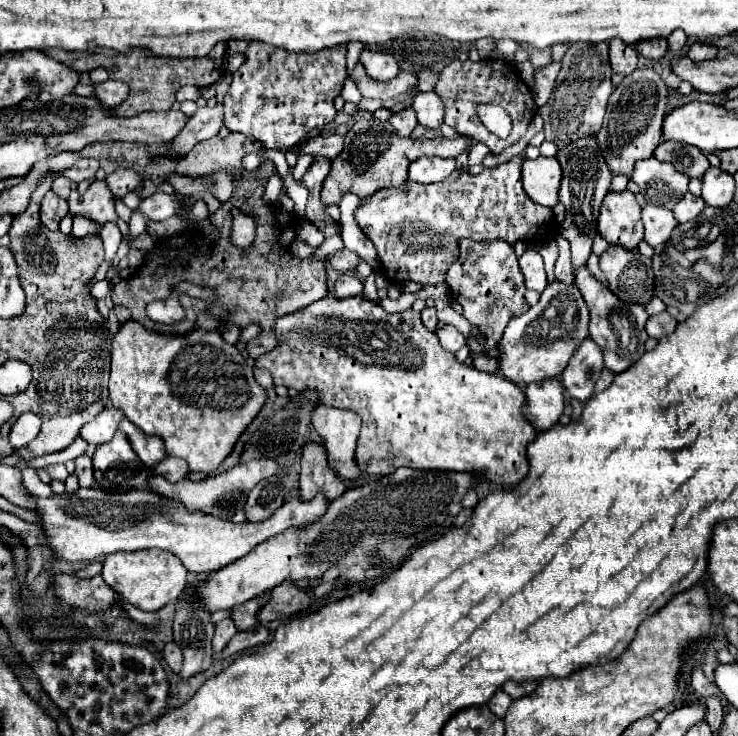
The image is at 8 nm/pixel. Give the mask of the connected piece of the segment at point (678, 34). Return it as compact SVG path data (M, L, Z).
M675 30L673 34L667 36L667 42L669 42L669 52L677 52L681 50L685 44L687 44L687 34L683 34L683 30Z

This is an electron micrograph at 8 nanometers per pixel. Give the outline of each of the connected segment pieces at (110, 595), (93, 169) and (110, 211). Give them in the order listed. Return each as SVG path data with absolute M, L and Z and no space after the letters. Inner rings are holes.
M55 574L51 578L51 588L57 598L63 598L69 606L79 606L87 612L107 610L115 600L115 592L103 582L101 574L81 580L69 574Z
M81 158L75 166L63 170L63 174L77 184L77 182L81 182L81 180L93 180L95 174L97 174L97 170L99 170L99 162L97 162L97 160Z
M95 180L83 194L73 188L67 202L71 216L85 216L97 224L117 222L113 194L109 192L105 180Z

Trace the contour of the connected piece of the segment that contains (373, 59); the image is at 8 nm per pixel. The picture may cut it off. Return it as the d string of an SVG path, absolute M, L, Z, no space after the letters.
M363 50L359 58L367 70L367 74L375 80L391 80L399 72L399 64L391 54L377 50Z

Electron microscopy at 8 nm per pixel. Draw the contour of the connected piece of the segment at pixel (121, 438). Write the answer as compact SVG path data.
M117 432L111 442L95 450L93 468L95 482L103 490L127 492L147 486L147 468L141 464L123 432Z

